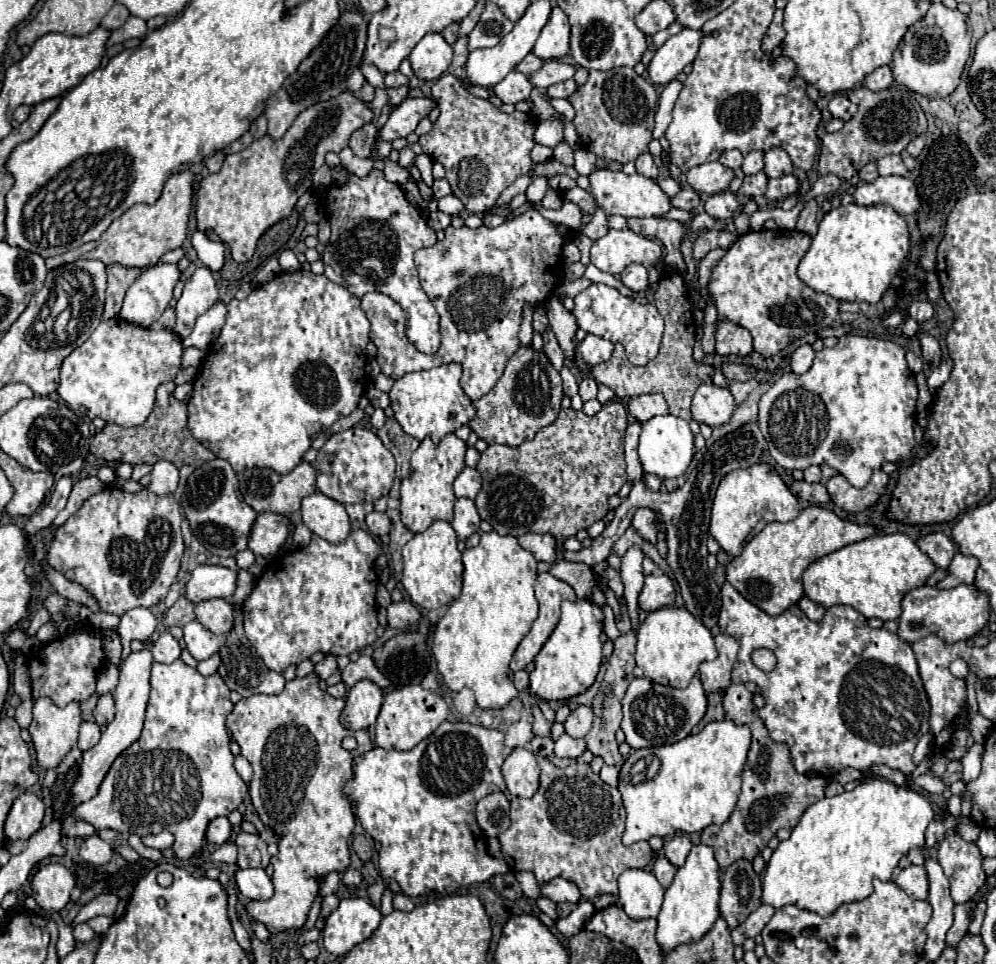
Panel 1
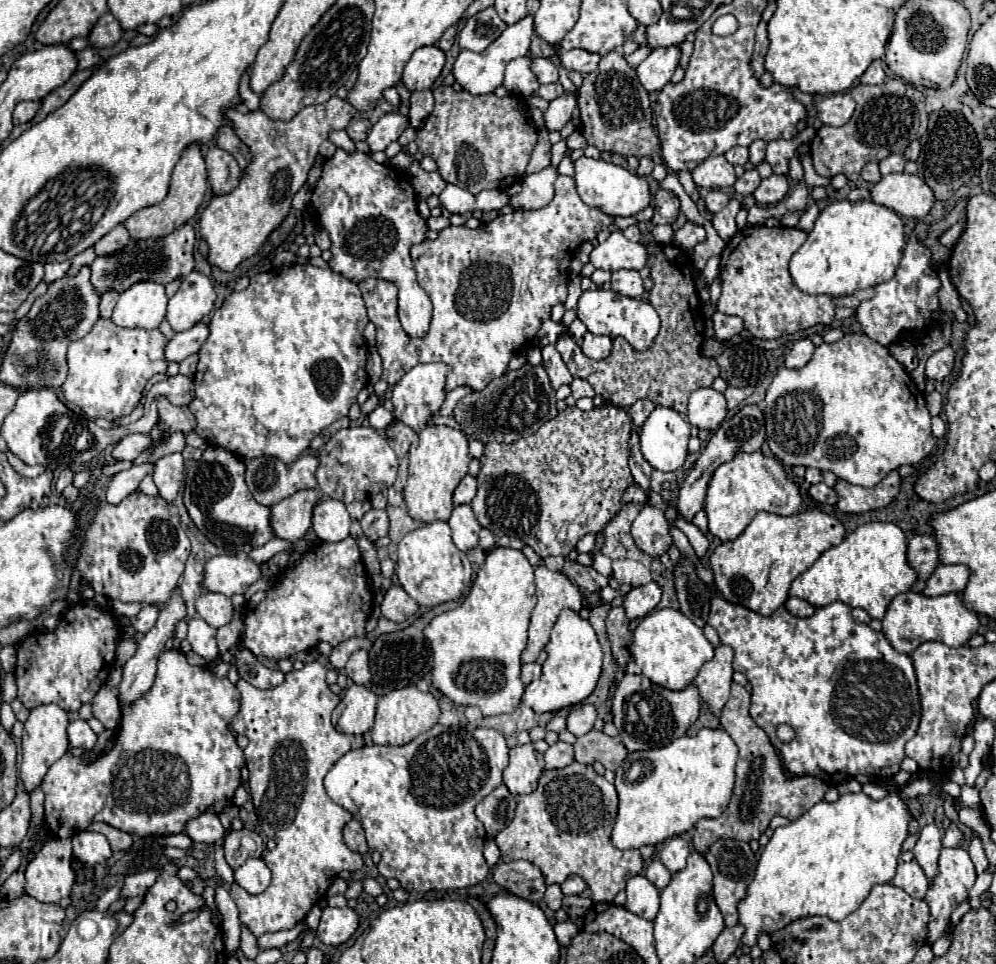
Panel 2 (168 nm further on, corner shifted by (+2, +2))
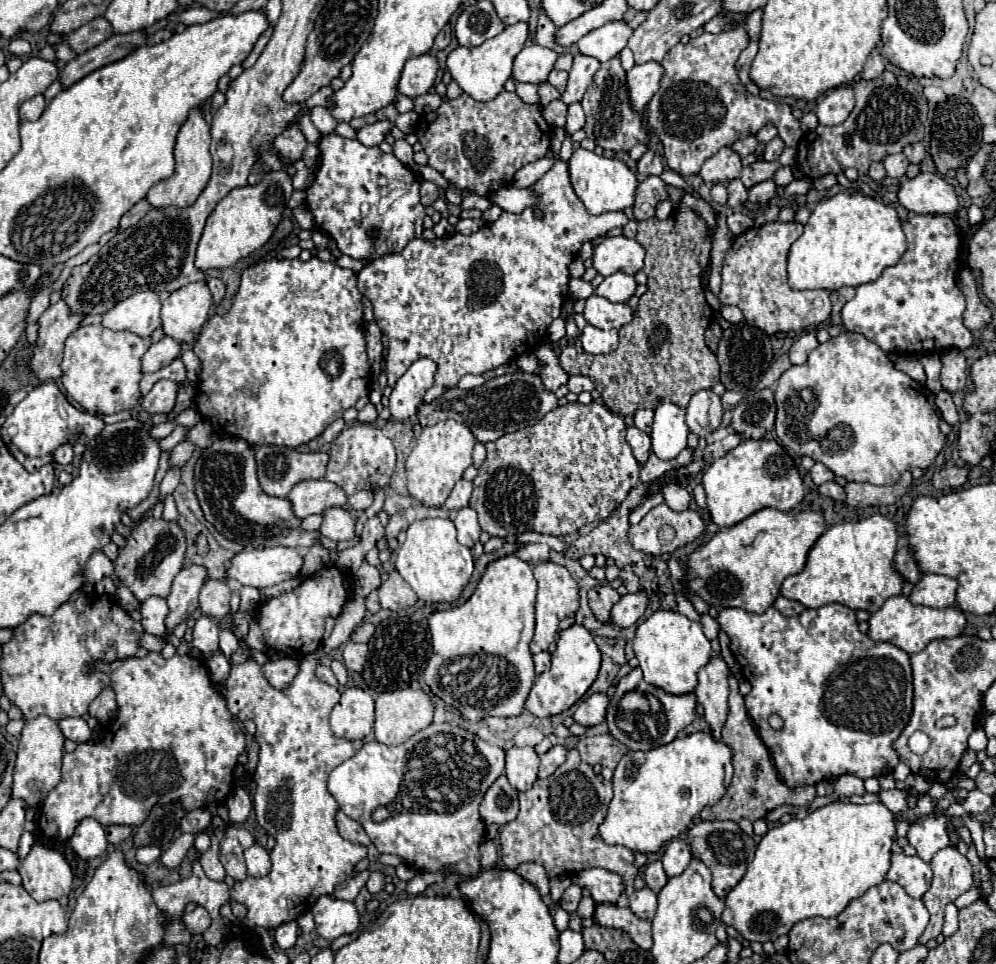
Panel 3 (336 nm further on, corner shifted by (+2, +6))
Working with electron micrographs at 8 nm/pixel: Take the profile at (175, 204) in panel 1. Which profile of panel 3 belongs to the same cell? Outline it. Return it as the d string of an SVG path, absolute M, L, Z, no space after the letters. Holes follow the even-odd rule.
M197 106L189 112L185 124L181 126L179 134L177 134L177 142L175 142L175 172L171 178L165 178L161 182L157 182L149 194L147 200L151 202L153 208L165 208L165 206L191 206L199 194L203 192L203 188L209 182L211 176L211 154L209 154L209 146L211 146L211 134L209 134L209 124L203 116L203 108Z

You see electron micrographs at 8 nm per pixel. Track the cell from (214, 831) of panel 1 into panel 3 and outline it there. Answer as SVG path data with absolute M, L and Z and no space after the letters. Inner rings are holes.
M197 808L197 810L191 810L187 812L183 818L181 818L181 832L203 832L203 830L209 830L211 826L211 818L213 814L207 810L207 808Z

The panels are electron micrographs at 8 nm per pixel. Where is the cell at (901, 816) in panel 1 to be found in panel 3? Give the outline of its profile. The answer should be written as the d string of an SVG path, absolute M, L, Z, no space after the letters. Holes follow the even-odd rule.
M831 802L807 814L803 820L791 818L789 822L771 828L761 838L755 850L755 858L747 866L745 876L725 898L723 924L733 926L747 942L763 944L769 940L775 942L779 936L785 936L793 928L793 924L805 918L839 916L853 898L863 896L871 886L877 886L885 880L885 874L889 870L895 824L895 814L889 812L883 804Z

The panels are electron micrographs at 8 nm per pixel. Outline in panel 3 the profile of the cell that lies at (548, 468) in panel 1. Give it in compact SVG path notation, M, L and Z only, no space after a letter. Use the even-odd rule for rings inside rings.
M581 402L557 406L537 424L487 442L485 448L487 458L473 480L469 506L479 514L479 524L489 536L505 538L507 534L517 536L529 530L551 536L573 534L585 524L609 518L639 480L641 466L625 440L625 420L599 402L587 406Z

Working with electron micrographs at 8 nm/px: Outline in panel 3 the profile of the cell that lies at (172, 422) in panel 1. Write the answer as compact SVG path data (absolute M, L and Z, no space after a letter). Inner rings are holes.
M159 380L153 390L141 398L141 406L149 414L161 414L161 412L171 412L171 406L175 406L177 400L177 390L179 384L173 380Z

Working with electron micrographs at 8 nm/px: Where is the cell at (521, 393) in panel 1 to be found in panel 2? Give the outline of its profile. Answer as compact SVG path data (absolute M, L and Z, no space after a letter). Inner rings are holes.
M525 362L519 370L509 370L501 378L495 378L485 390L471 392L455 406L455 422L469 436L489 442L515 442L529 434L535 434L545 422L557 416L555 390L543 366L531 366Z

